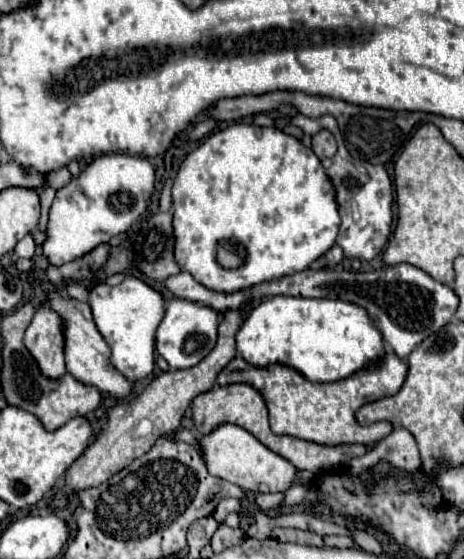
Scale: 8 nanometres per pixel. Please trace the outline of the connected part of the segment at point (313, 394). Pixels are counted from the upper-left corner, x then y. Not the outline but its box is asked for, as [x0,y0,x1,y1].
[217,352,409,446]

